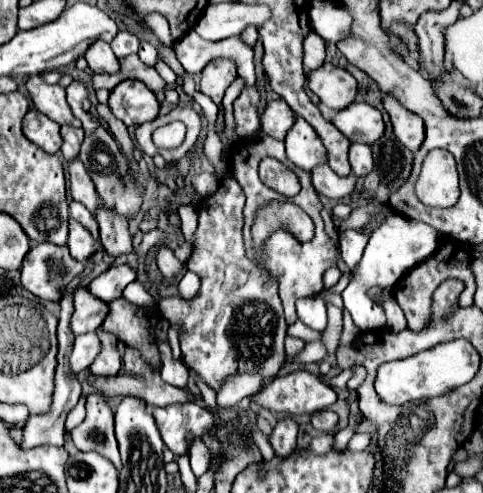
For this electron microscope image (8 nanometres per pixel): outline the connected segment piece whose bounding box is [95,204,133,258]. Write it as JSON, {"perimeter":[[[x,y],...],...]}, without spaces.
{"perimeter":[[[101,204],[97,206],[95,216],[99,222],[101,244],[109,256],[117,258],[121,254],[133,252],[131,234],[127,230],[127,220],[121,220],[121,216],[113,216],[113,212],[105,212],[105,208],[101,208]]]}

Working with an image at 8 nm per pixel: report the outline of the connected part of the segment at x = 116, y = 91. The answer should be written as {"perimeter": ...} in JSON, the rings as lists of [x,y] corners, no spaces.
{"perimeter":[[[123,80],[117,84],[109,94],[109,108],[125,126],[141,126],[159,114],[155,94],[139,80]]]}

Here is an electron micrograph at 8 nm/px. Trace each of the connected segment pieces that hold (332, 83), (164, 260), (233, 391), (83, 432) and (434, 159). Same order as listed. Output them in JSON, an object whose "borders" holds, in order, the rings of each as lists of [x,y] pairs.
{"borders":[[[[333,64],[309,72],[309,88],[319,96],[321,104],[333,110],[343,110],[357,98],[357,80]]],[[[161,246],[157,250],[157,268],[161,270],[161,274],[163,274],[165,280],[175,278],[181,272],[181,266],[183,264],[173,256],[173,250],[169,246]]],[[[235,374],[227,378],[221,390],[217,392],[217,404],[223,410],[233,408],[245,396],[253,396],[255,392],[259,392],[261,386],[263,386],[263,380],[257,374]]],[[[101,394],[87,396],[87,416],[71,430],[73,442],[81,452],[97,452],[119,468],[119,450],[113,432],[113,412]]],[[[431,150],[421,172],[421,176],[429,176],[431,206],[449,208],[459,200],[459,178],[453,154],[447,150]]]]}

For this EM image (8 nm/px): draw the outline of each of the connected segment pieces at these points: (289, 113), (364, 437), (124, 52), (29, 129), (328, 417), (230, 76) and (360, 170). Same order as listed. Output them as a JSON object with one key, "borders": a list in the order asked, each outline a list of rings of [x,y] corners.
{"borders":[[[[285,100],[269,102],[265,112],[261,114],[263,134],[273,136],[277,140],[285,140],[285,136],[293,124],[295,124],[295,112],[287,106]]],[[[357,432],[357,434],[351,438],[347,450],[351,448],[351,450],[357,450],[357,452],[359,452],[359,450],[365,450],[369,444],[371,444],[371,436],[369,436],[367,432]]],[[[119,30],[117,36],[111,42],[111,48],[113,48],[117,58],[135,54],[139,50],[139,38],[133,32],[129,32],[129,30]]],[[[31,108],[23,118],[23,134],[41,150],[47,154],[55,154],[61,148],[61,136],[59,136],[59,124]]],[[[321,410],[317,414],[311,416],[311,426],[315,430],[323,430],[323,432],[331,432],[337,426],[337,414],[331,410]]],[[[217,58],[209,62],[203,72],[201,72],[201,82],[199,82],[199,92],[207,94],[217,106],[223,100],[223,94],[227,86],[237,78],[237,66],[231,60]]],[[[351,144],[349,162],[355,176],[367,176],[373,170],[373,154],[367,144]]]]}

